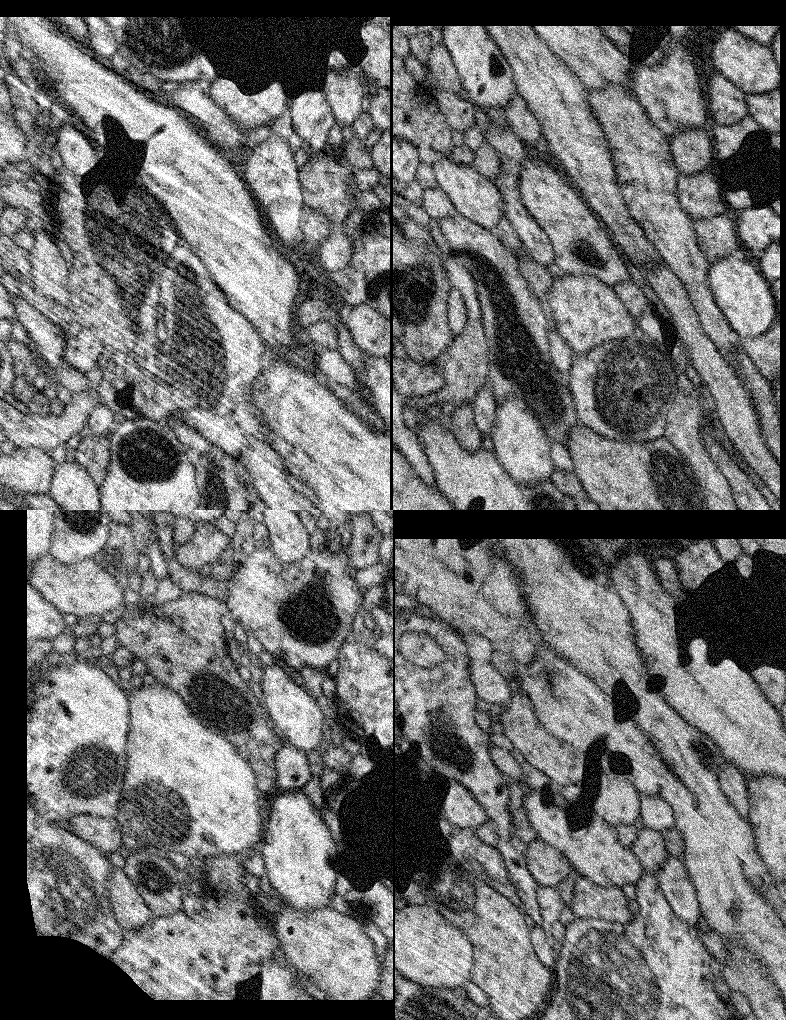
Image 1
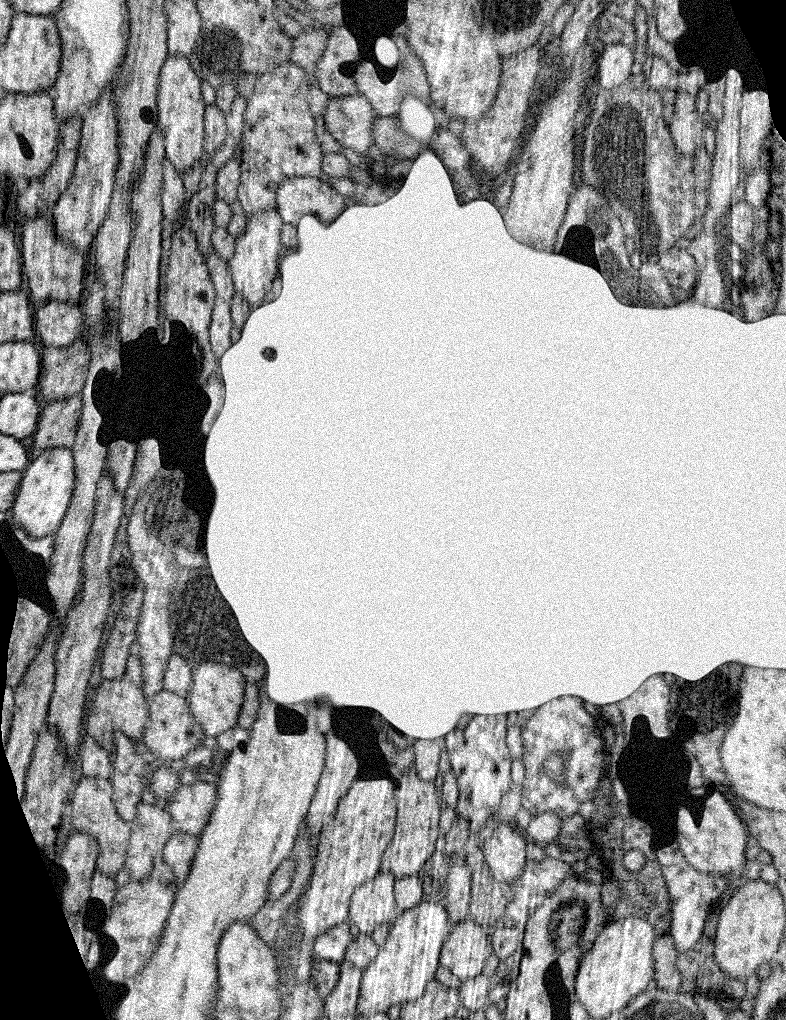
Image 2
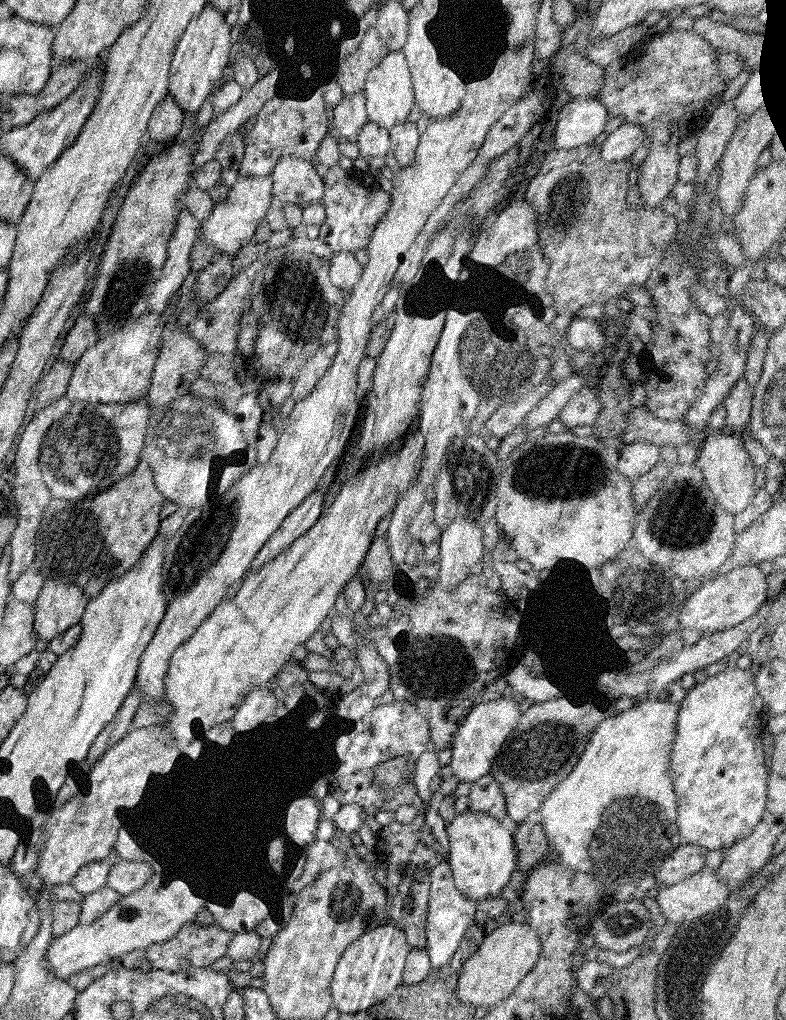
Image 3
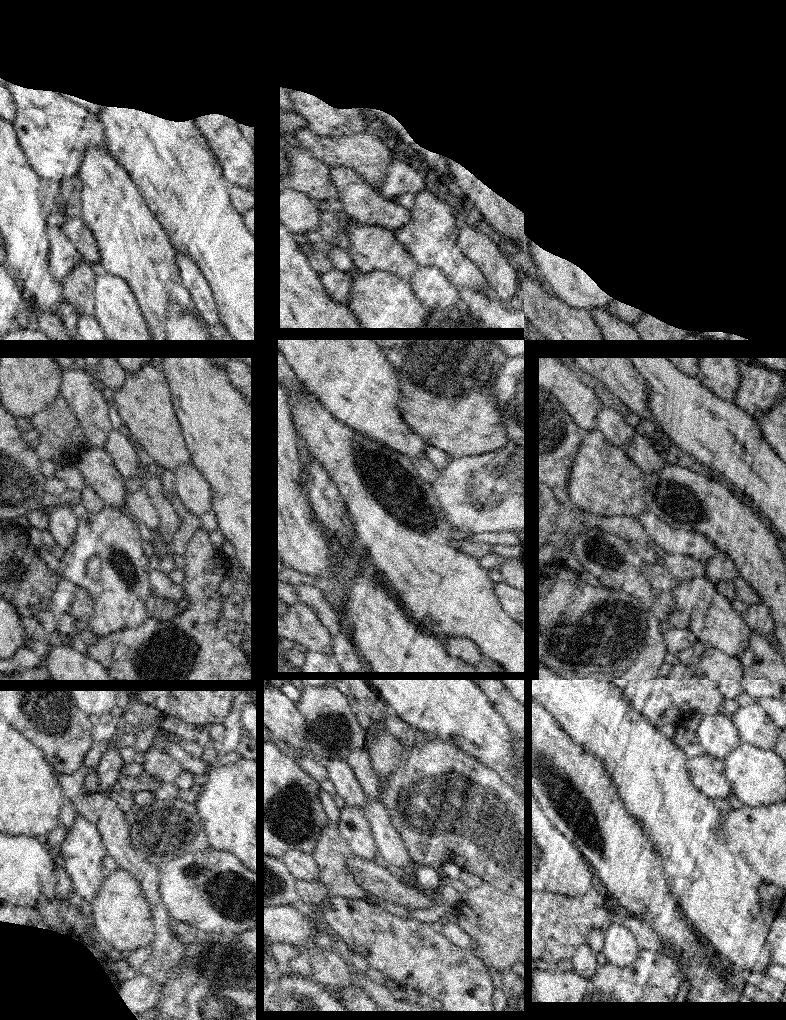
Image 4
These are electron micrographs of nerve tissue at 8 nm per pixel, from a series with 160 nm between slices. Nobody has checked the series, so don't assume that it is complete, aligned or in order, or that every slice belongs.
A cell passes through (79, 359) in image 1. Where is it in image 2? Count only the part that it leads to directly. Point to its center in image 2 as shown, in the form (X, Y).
(681, 270)

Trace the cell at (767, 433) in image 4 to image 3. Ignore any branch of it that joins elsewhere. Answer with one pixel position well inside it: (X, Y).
(35, 148)

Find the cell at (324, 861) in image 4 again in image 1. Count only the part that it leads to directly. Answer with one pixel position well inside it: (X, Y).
(27, 472)

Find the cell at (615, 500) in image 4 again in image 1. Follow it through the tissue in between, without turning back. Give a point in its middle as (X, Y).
(586, 311)

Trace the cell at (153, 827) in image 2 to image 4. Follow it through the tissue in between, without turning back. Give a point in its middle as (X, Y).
(306, 174)

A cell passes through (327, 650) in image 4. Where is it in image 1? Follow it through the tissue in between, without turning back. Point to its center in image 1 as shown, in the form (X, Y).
(363, 551)

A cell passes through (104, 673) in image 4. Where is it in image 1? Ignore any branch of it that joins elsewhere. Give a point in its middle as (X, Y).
(293, 711)

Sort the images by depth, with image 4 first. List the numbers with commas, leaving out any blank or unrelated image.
4, 3, 2, 1

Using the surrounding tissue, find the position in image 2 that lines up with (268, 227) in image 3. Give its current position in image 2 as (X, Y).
(283, 245)

